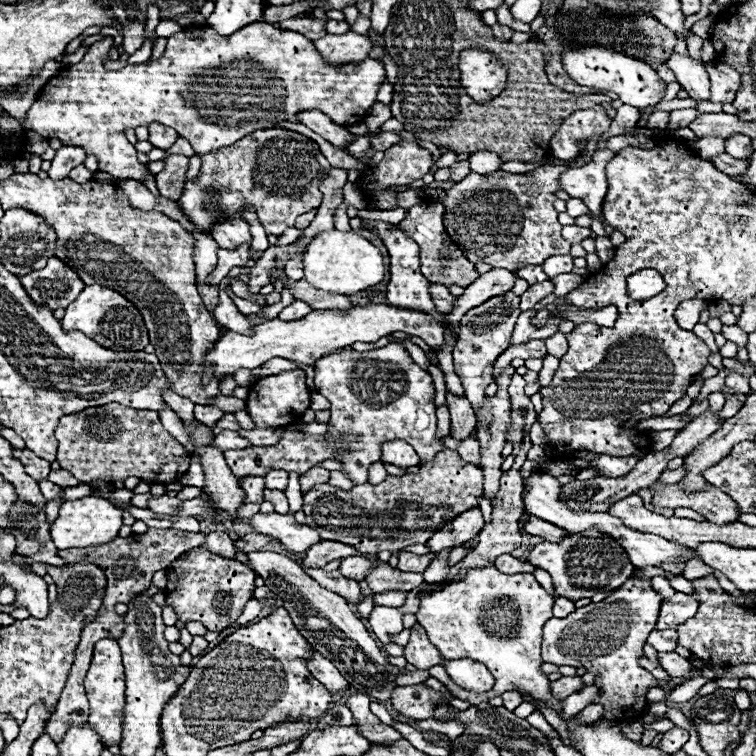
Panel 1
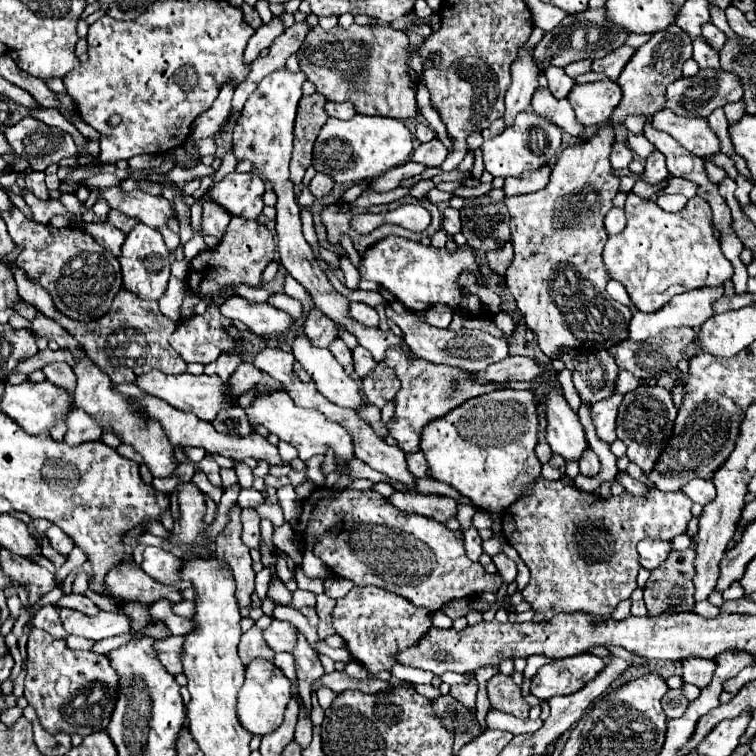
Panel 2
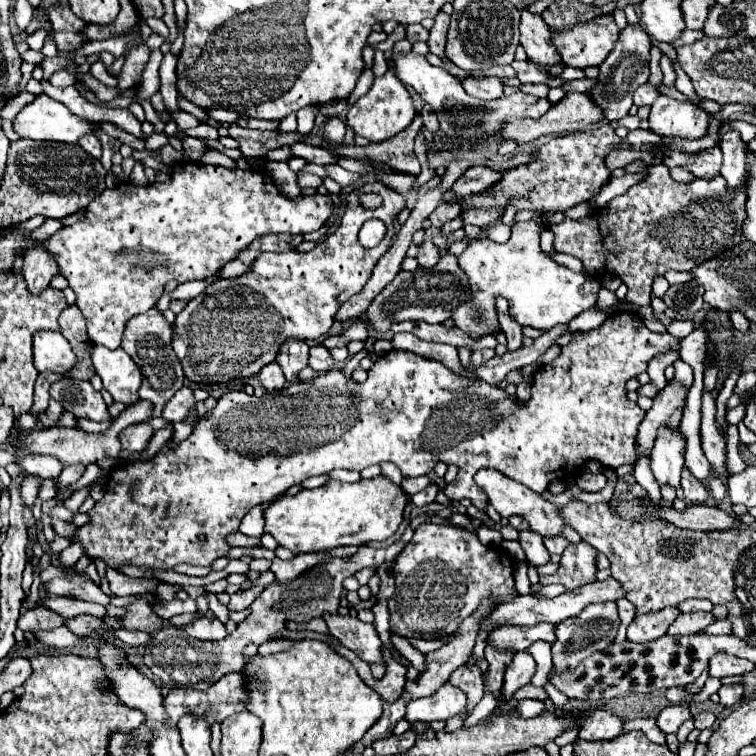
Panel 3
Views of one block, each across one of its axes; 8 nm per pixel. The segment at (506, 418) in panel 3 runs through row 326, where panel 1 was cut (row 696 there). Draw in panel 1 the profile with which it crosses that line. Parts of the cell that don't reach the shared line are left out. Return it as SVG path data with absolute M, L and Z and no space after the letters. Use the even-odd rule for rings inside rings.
M628 578L626 584L614 590L598 604L588 604L568 614L566 618L552 618L544 626L542 660L556 666L586 668L596 676L600 696L592 704L602 704L606 718L626 720L644 714L650 688L662 688L660 682L638 664L648 634L654 630L662 598L652 590L650 582Z

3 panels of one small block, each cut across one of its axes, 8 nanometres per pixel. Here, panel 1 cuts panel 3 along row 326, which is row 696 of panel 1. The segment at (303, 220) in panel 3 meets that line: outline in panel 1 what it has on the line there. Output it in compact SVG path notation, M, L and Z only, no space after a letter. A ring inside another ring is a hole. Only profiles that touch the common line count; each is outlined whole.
M115 639L99 640L94 647L93 663L84 680L86 696L90 702L88 722L100 734L104 746L116 746L122 738L122 710L124 710L124 668L120 648Z

